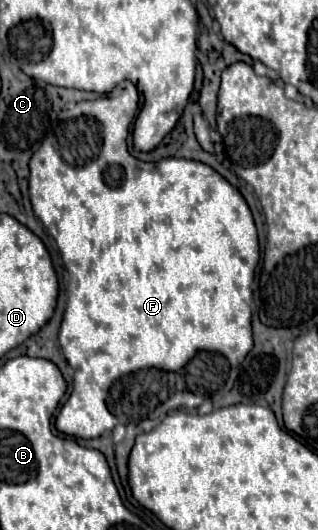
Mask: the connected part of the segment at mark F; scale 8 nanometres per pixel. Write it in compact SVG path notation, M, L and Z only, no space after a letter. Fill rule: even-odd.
M137 89L125 91L113 97L101 97L95 101L79 101L59 113L59 125L51 137L43 141L43 145L33 153L29 161L29 197L35 215L45 225L49 235L57 241L63 263L69 271L69 289L67 289L67 309L63 315L63 323L59 329L59 343L65 351L69 365L75 369L73 377L73 393L69 395L67 403L61 407L55 427L61 433L81 437L81 439L95 439L105 431L111 431L115 425L137 425L143 419L161 419L171 409L181 407L197 407L203 399L221 397L231 391L241 363L245 361L247 353L253 349L253 335L251 335L251 283L255 275L255 267L259 263L259 241L257 229L253 223L251 209L243 195L215 169L205 163L191 161L191 159L161 159L157 163L139 161L129 155L127 135L129 125L139 109L139 93Z

